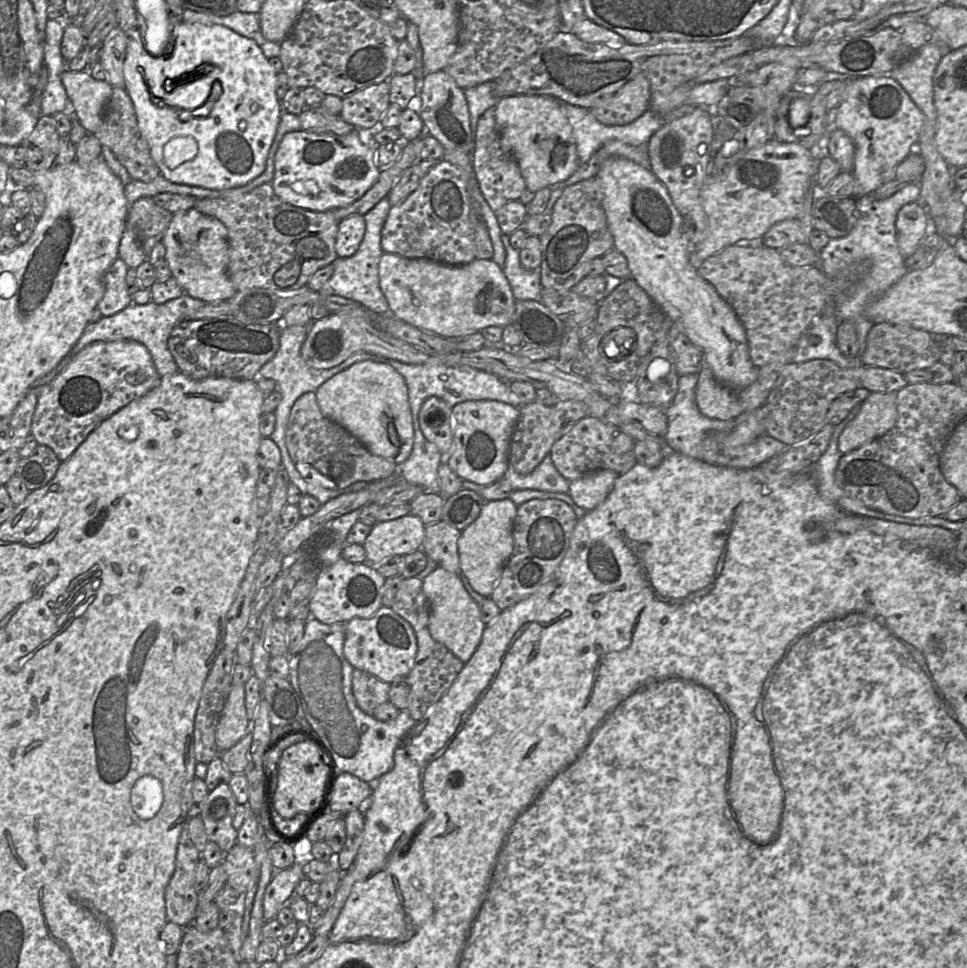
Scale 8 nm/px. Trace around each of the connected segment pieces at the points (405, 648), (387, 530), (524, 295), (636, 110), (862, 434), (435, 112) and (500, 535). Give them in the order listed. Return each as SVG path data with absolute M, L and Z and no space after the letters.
M382 606L369 618L354 618L345 623L344 630L344 656L354 669L363 670L386 683L409 674L418 650L417 638L410 623L390 607Z
M411 513L377 522L363 543L366 563L377 566L392 556L406 556L422 550L425 527L423 521Z
M502 233L506 259L502 267L516 300L541 301L541 284L539 270L526 270L520 262L519 251L512 247L509 236Z
M638 74L613 96L605 99L589 111L604 125L627 125L649 109L650 97L649 79L643 74Z
M871 392L859 413L841 432L840 452L849 453L885 435L895 426L897 419L897 392Z
M443 70L426 73L421 78L419 96L421 98L420 118L424 124L425 133L438 140L445 150L457 150L471 155L475 133L471 130L463 90L457 86L453 78Z
M510 499L487 502L479 517L466 527L458 541L462 572L472 588L489 598L501 578L503 569L514 549L514 522L518 506Z

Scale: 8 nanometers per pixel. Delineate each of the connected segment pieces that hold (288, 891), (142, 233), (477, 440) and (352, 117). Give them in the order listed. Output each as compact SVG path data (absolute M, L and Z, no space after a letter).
M294 863L284 870L275 871L263 898L265 922L274 919L279 909L291 900L295 887L304 877L302 866L303 864Z
M143 197L129 207L126 228L136 234L147 255L161 242L172 213L158 206L152 197Z
M468 400L452 407L452 448L446 462L462 480L488 486L509 468L511 437L520 408L496 400Z
M385 80L342 98L340 118L357 129L376 129L390 105L389 91Z

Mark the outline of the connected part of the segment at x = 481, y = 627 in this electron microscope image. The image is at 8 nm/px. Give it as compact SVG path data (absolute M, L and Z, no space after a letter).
M440 566L423 580L422 589L430 605L428 629L432 638L467 663L478 648L486 627L480 606L469 595L461 579Z

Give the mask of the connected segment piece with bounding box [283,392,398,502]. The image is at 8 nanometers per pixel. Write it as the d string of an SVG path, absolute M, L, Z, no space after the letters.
M315 392L302 394L293 404L286 426L285 443L294 462L291 467L283 465L290 483L320 502L337 497L332 496L332 490L346 488L356 482L386 479L398 471L395 462L372 454L350 432L326 418L320 411Z

